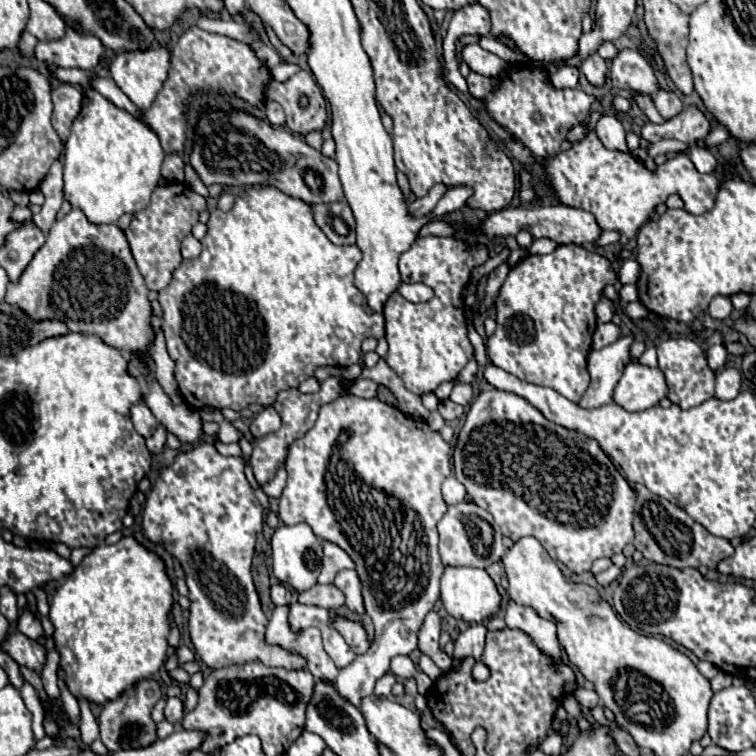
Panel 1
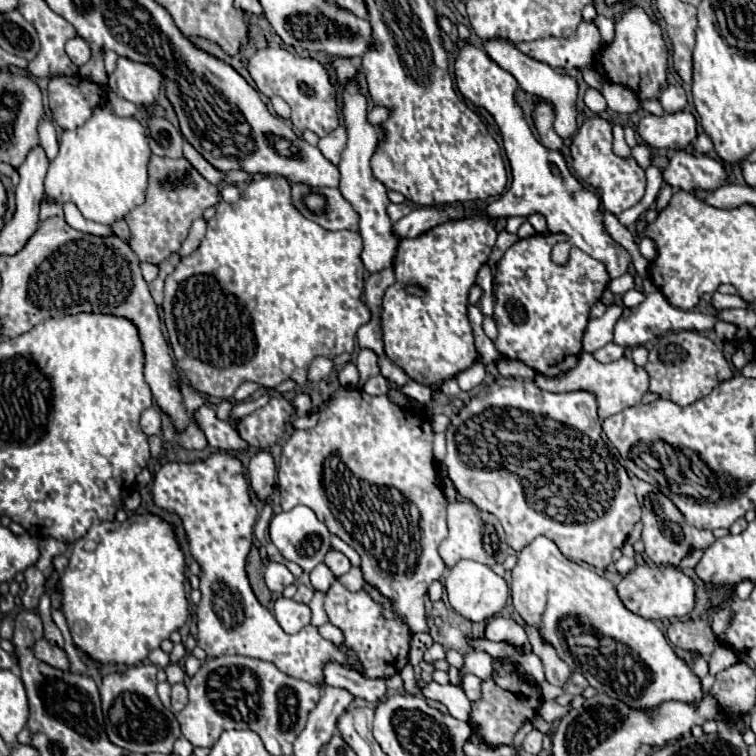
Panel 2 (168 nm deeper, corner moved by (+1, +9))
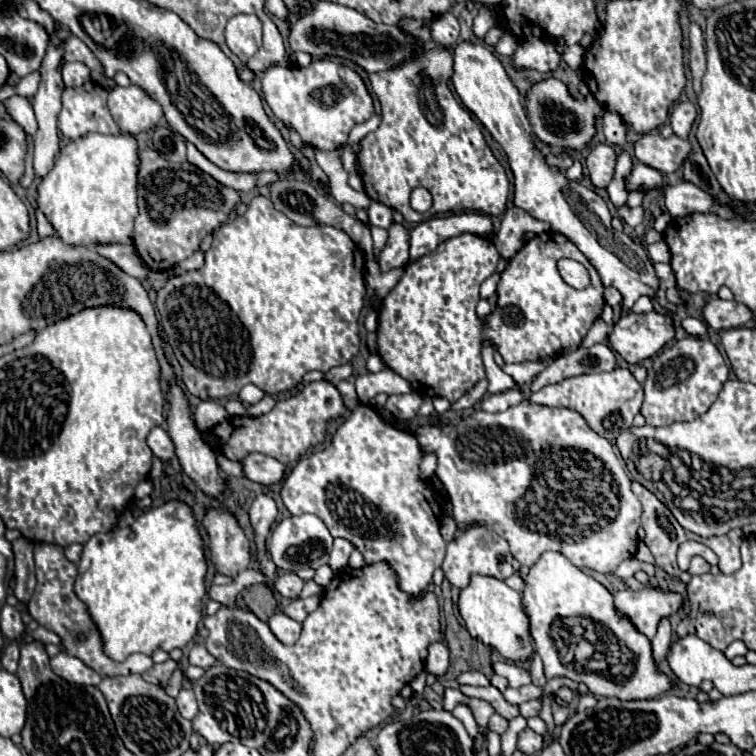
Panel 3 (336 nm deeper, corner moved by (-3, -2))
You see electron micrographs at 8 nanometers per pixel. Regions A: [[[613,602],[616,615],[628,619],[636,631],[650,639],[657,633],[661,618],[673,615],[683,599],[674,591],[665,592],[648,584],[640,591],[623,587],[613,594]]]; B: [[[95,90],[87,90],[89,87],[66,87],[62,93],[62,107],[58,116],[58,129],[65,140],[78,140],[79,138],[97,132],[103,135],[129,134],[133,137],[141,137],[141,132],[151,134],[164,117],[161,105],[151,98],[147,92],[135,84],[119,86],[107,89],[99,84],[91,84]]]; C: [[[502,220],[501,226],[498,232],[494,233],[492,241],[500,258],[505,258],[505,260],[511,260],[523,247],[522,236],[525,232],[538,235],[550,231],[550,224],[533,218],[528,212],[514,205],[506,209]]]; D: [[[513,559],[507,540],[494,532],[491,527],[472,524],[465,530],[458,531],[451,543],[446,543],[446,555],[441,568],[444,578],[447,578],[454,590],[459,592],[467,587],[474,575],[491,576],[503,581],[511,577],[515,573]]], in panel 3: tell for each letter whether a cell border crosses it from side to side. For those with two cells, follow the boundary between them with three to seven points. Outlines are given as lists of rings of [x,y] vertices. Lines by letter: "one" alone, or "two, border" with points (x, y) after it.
A: one
B: two, border (108, 91), (107, 109), (120, 132)
C: one
D: one

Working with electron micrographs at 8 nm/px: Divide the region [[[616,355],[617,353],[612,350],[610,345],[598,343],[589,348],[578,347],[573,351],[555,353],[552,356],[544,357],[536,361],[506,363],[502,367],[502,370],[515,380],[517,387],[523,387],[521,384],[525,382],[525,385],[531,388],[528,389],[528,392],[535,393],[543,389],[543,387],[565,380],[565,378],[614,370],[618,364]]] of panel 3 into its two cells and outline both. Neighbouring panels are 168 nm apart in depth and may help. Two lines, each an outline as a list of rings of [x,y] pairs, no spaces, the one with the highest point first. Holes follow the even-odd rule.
[[[601,343],[589,348],[578,347],[573,351],[561,352],[550,366],[542,370],[534,381],[529,383],[528,388],[531,389],[528,389],[528,392],[538,392],[543,387],[565,378],[614,370],[618,364],[616,355],[610,345]]]
[[[555,353],[552,356],[544,357],[540,360],[522,362],[522,363],[506,363],[502,367],[513,380],[515,380],[517,387],[523,387],[521,384],[529,385],[534,378],[536,378],[542,370],[550,366],[561,353]]]

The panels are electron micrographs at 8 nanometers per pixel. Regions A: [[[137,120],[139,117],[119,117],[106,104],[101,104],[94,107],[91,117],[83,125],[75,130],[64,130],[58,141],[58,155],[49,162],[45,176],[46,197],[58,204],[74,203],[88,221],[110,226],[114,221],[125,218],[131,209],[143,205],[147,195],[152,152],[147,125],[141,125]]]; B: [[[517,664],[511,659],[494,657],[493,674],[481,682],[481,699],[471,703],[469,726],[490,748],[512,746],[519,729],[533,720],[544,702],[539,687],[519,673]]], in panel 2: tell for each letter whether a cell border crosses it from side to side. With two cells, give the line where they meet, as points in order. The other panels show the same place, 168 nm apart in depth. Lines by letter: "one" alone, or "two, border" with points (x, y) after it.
A: one
B: one

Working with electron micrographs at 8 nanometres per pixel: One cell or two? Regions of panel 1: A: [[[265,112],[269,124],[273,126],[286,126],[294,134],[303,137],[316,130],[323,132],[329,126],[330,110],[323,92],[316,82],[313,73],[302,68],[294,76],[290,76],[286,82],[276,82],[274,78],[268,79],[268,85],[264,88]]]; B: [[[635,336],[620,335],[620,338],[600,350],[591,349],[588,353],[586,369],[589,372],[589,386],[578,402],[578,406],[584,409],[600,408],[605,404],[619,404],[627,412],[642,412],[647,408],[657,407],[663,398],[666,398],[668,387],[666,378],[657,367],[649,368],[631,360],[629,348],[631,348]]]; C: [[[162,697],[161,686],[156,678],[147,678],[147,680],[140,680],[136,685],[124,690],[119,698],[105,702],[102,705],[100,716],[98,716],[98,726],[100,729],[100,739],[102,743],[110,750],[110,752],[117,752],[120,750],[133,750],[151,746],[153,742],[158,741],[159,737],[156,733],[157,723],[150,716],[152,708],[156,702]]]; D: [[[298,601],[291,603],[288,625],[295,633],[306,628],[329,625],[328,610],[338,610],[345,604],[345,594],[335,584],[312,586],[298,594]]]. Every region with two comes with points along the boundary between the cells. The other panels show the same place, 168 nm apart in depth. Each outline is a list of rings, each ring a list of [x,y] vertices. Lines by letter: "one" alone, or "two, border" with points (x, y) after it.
A: two, border (265, 101), (275, 101), (283, 109), (285, 124)
B: two, border (631, 360), (623, 368), (621, 376), (615, 385), (612, 393), (613, 400)
C: one
D: two, border (297, 602), (320, 605), (327, 610)

